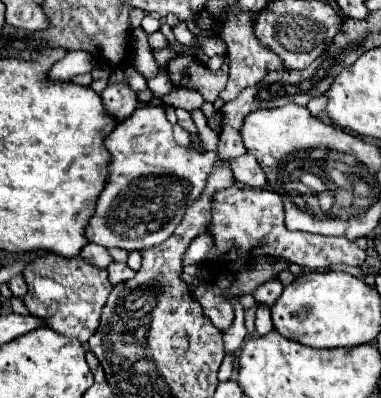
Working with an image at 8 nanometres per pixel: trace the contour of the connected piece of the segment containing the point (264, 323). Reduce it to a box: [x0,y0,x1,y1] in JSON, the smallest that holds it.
[255,306,273,336]

